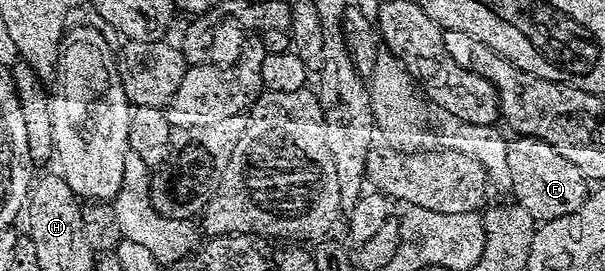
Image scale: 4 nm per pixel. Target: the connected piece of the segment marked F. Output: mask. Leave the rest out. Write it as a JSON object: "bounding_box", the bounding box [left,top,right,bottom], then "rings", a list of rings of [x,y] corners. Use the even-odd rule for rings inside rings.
{"bounding_box":[506,136,588,222],"rings":[[[524,136],[511,139],[506,145],[510,167],[509,191],[514,191],[517,207],[528,210],[535,222],[564,218],[585,206],[588,199],[588,181],[576,170],[573,162],[556,154],[552,146],[543,140]]]}

